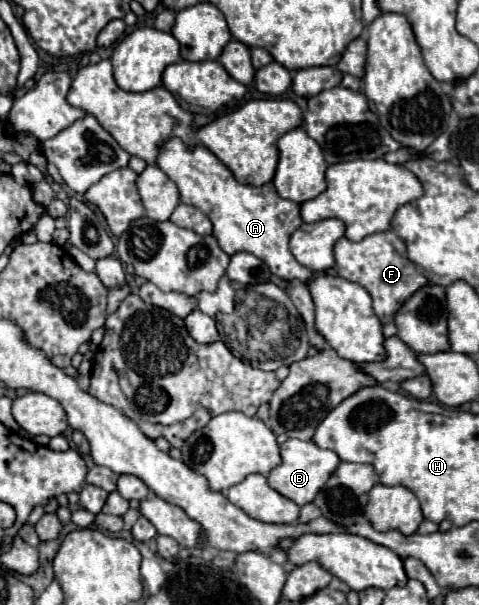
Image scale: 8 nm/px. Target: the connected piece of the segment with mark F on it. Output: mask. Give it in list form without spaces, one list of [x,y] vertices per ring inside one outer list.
[[[394,231],[368,235],[360,243],[342,237],[334,245],[334,255],[336,255],[334,267],[338,269],[338,275],[362,285],[372,295],[374,313],[384,325],[394,321],[400,305],[404,305],[404,301],[408,301],[408,297],[412,297],[412,293],[420,289],[420,285],[430,285],[430,281],[406,257],[406,245]]]

